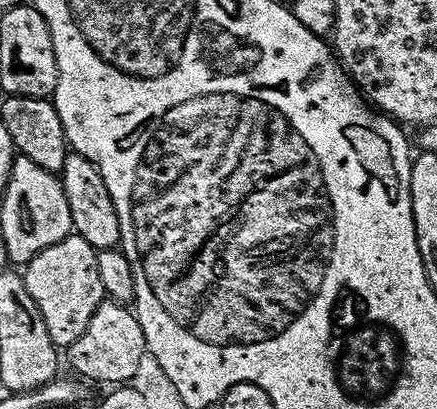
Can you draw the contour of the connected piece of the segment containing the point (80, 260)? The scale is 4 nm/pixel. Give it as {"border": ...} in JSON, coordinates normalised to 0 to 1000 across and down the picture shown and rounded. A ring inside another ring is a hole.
{"border":[[[160,572],[133,599],[114,599],[96,609],[71,638],[53,645],[50,680],[59,716],[78,726],[78,746],[87,746],[87,765],[96,765],[96,785],[105,785],[105,814],[114,814],[114,834],[133,853],[153,853],[188,824],[197,795],[206,795],[206,775],[215,775],[215,756],[224,756],[238,733],[233,677],[224,667],[220,611],[178,572]]]}

